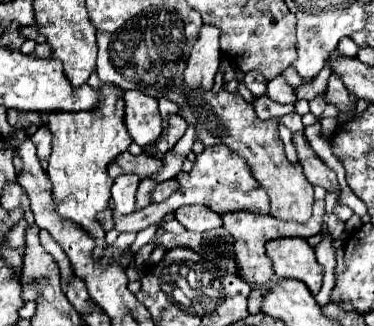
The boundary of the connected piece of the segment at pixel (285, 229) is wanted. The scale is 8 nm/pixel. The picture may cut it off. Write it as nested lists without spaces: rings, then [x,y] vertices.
[[[316,200],[312,209],[312,218],[310,224],[298,224],[294,221],[279,220],[274,216],[254,216],[250,212],[234,212],[222,216],[224,220],[224,230],[234,238],[234,254],[236,254],[236,266],[238,274],[242,280],[250,284],[250,288],[258,288],[266,292],[272,284],[274,278],[274,268],[270,258],[266,255],[266,240],[280,237],[296,237],[308,239],[317,233],[322,232],[323,216],[325,214],[325,201]]]

